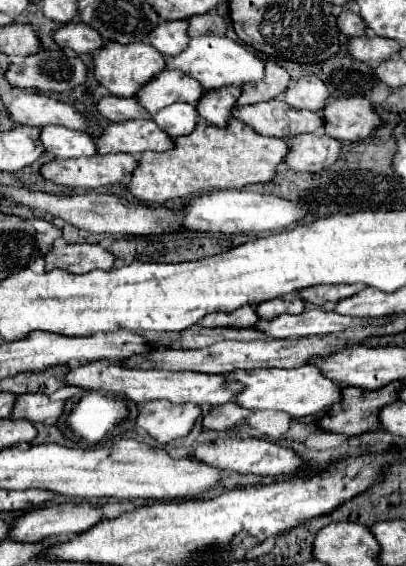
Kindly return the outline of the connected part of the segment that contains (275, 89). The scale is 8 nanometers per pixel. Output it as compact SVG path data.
M264 60L264 80L254 84L244 84L242 94L238 98L238 104L256 104L264 100L272 100L284 92L288 86L288 72L270 60Z

